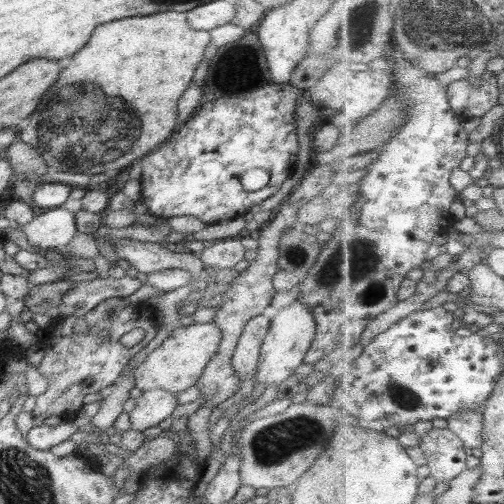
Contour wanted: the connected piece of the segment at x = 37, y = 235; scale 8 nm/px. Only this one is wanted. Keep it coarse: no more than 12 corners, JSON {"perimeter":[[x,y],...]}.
{"perimeter":[[38,211],[20,227],[38,249],[60,250],[78,235],[75,213]]}

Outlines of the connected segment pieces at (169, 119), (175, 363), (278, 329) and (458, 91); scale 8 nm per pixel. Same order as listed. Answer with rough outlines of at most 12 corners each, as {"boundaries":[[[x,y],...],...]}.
{"boundaries":[[[176,11],[107,20],[19,140],[118,174],[174,132],[211,43]],[[214,323],[176,328],[134,369],[142,391],[196,384],[222,339]],[[278,310],[264,338],[257,390],[294,375],[314,341],[312,311]],[[490,70],[482,84],[464,78],[447,89],[452,110],[465,119],[486,116],[502,96]]]}

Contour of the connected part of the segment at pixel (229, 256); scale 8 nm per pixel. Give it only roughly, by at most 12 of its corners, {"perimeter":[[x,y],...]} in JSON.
{"perimeter":[[224,238],[198,254],[204,264],[234,269],[245,260],[240,238]]}

